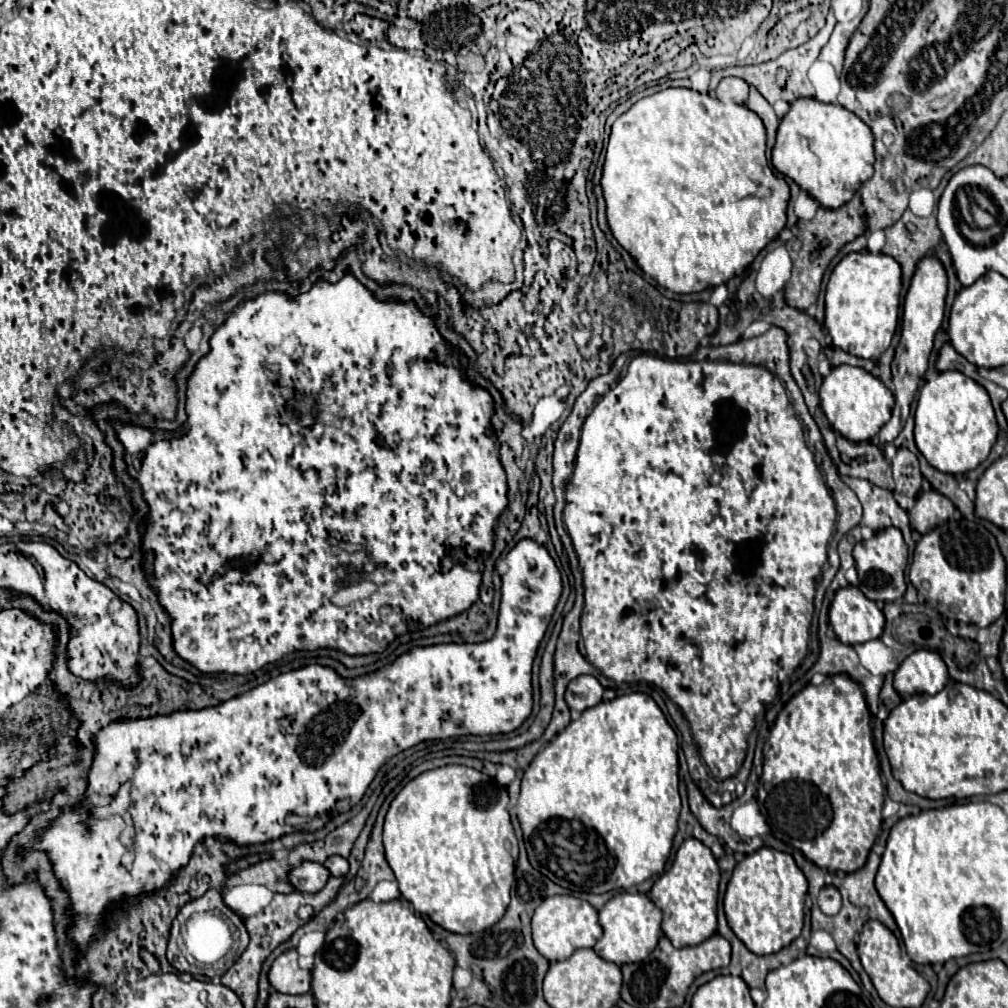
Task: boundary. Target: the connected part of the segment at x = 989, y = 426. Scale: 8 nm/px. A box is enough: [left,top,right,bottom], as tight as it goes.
[914,371,998,475]

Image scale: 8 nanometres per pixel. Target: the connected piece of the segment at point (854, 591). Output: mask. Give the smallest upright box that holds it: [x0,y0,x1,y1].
[828,585,884,645]

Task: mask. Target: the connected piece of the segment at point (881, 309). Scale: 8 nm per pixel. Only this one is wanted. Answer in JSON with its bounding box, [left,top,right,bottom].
[824,251,902,361]

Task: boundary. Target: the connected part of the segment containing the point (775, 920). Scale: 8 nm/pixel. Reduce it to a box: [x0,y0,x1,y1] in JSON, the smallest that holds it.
[724,847,808,955]

